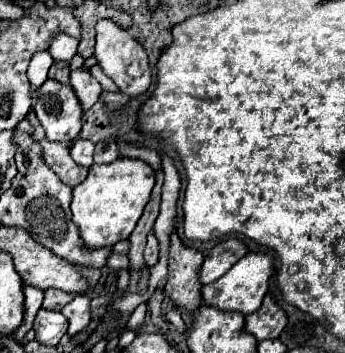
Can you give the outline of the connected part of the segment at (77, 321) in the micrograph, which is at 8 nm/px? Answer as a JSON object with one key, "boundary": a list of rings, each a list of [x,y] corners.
{"boundary":[[[88,294],[74,296],[74,300],[62,308],[62,314],[66,316],[66,320],[70,324],[70,328],[68,328],[70,336],[82,332],[92,320],[90,318],[90,296]]]}

